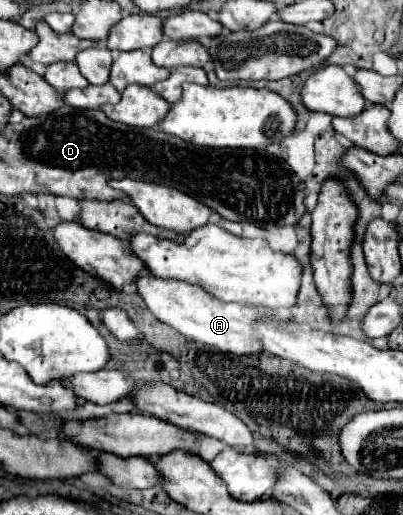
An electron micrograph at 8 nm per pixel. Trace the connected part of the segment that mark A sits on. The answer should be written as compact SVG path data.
M151 274L137 276L135 292L143 300L147 310L159 322L173 326L187 340L203 342L203 344L219 348L223 352L231 350L233 354L257 354L257 352L261 352L261 344L257 344L257 336L253 332L253 322L257 320L257 310L253 310L249 306L223 302L197 284L155 278Z

